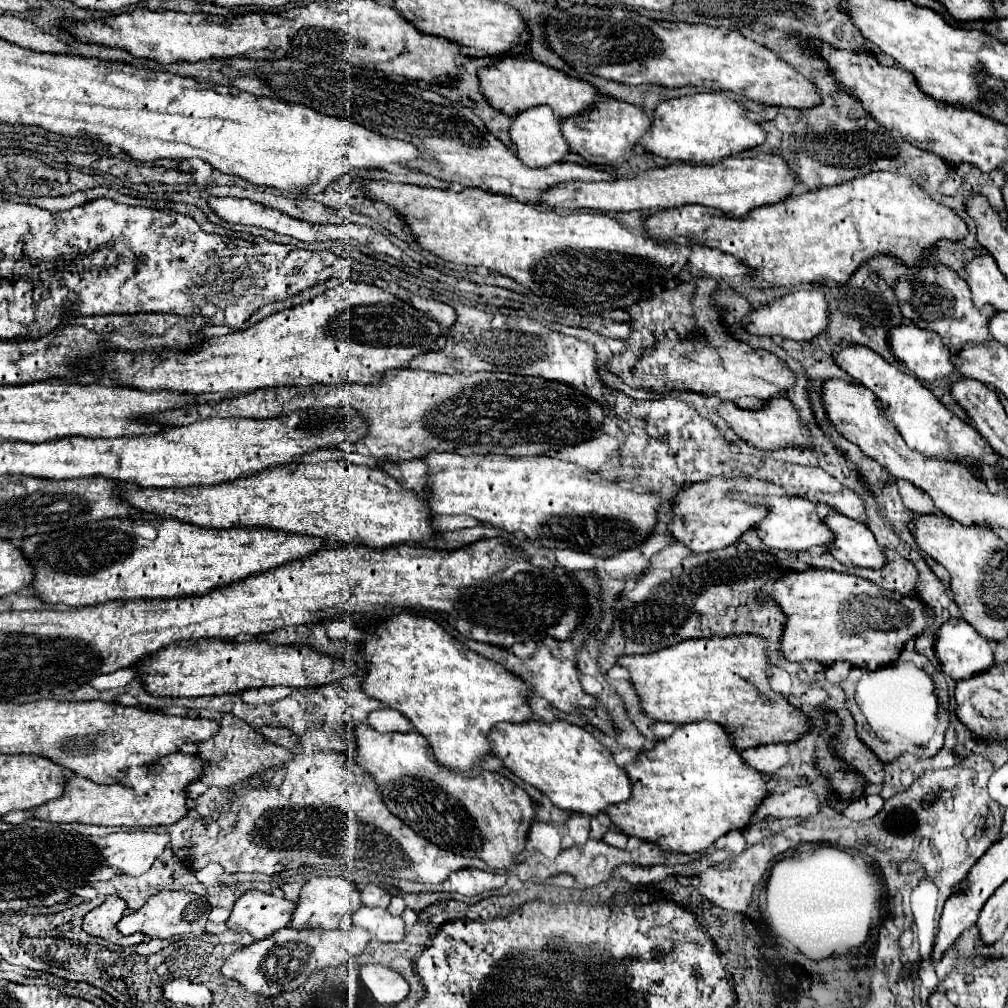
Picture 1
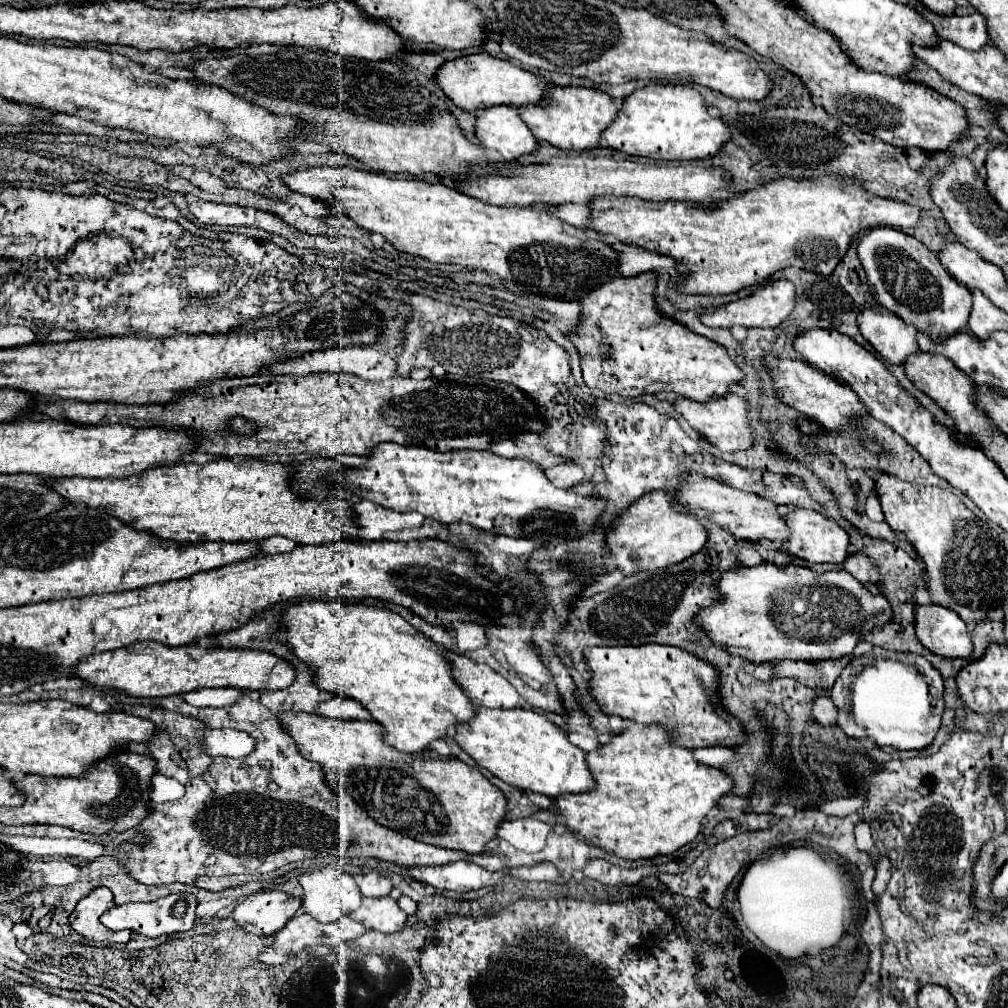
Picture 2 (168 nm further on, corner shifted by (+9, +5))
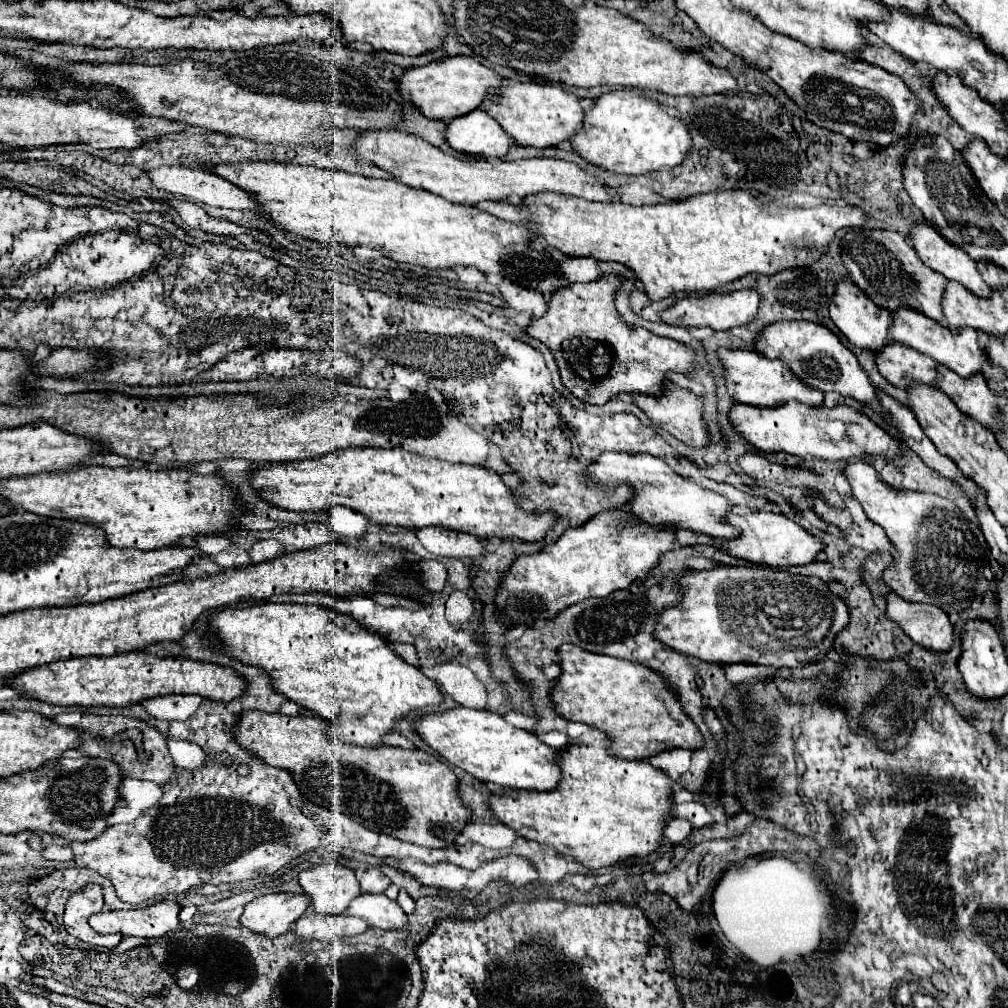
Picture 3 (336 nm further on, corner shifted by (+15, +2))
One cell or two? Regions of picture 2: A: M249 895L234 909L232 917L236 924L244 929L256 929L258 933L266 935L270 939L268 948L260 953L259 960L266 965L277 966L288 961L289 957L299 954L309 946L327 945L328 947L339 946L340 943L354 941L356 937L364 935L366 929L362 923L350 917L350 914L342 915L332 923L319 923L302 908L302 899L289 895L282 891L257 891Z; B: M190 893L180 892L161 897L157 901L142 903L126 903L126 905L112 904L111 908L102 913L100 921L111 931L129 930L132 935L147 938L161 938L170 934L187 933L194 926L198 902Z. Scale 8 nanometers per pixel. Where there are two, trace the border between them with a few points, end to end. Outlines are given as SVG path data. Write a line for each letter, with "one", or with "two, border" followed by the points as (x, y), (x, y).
A: two, border (300, 910), (285, 924), (270, 939)
B: one

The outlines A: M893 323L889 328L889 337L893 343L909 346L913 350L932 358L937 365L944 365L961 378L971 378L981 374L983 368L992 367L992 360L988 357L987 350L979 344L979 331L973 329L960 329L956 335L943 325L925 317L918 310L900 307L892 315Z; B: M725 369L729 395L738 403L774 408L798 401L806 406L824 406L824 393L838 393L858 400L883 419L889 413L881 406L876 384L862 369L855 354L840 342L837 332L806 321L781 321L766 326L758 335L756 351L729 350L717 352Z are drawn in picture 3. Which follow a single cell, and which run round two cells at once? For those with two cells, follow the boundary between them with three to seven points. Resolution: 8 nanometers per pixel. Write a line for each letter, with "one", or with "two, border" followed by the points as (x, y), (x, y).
A: one
B: two, border (756, 351), (765, 357), (779, 359), (802, 381), (812, 387), (816, 387), (823, 393)

